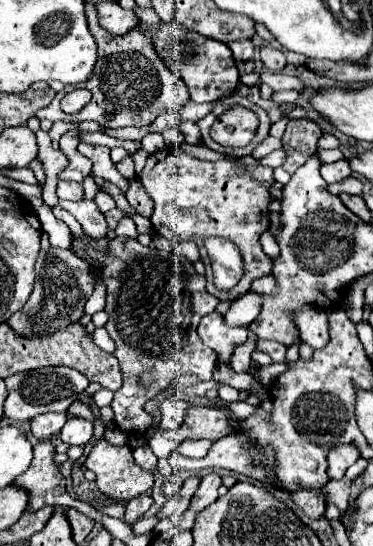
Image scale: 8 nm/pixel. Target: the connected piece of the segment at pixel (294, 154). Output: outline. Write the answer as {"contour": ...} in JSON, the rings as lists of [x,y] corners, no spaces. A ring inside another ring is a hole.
{"contour":[[[291,119],[283,135],[283,149],[287,153],[283,169],[295,173],[315,151],[321,137],[321,129],[315,121],[309,119]]]}

